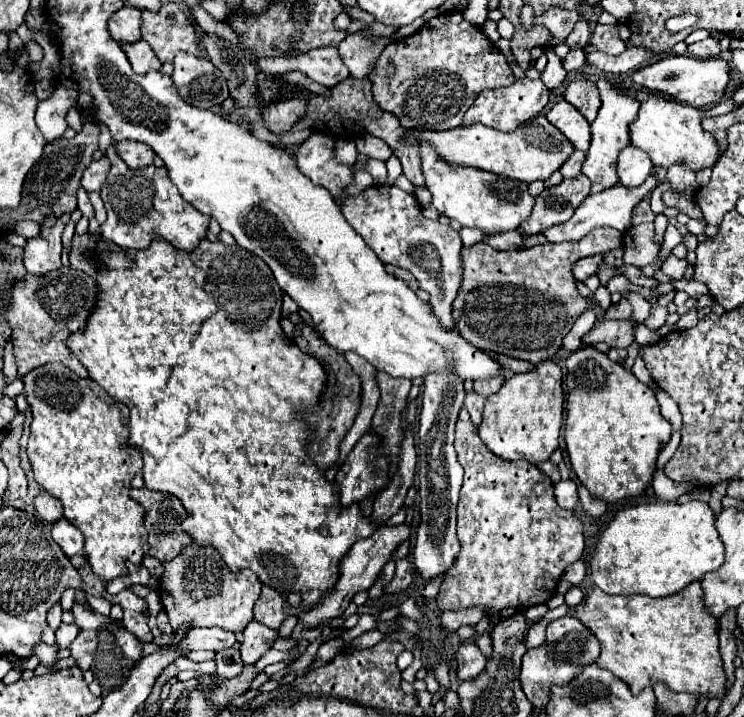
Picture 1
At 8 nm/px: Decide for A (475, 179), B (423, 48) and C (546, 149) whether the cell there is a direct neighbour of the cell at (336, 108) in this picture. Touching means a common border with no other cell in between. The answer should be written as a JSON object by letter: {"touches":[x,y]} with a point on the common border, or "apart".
{"A":{"touches":[421,167]},"B":{"touches":[380,107]},"C":{"touches":[406,142]}}

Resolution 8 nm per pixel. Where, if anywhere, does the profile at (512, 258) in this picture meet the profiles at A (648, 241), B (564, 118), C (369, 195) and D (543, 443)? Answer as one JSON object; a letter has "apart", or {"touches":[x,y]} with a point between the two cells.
{"A":{"touches":[622,239]},"B":"apart","C":{"touches":[458,288]},"D":{"touches":[543,361]}}

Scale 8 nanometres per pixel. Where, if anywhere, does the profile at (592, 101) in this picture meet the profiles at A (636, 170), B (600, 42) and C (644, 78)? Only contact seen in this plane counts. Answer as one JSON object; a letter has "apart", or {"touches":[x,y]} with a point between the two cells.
{"A":"apart","B":"apart","C":"apart"}

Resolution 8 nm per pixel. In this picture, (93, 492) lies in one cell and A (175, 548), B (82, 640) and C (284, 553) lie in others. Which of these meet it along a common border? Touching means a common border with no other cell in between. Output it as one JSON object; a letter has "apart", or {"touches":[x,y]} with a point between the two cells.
{"A":{"touches":[144,518]},"B":"apart","C":{"touches":[128,419]}}

